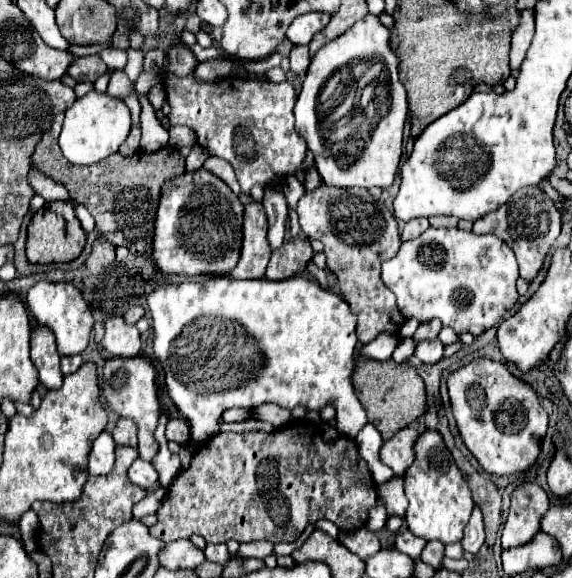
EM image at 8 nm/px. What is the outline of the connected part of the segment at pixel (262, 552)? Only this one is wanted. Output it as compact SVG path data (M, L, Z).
M254 541L254 543L240 543L240 549L236 551L236 557L258 557L264 559L274 553L274 545L270 541Z

